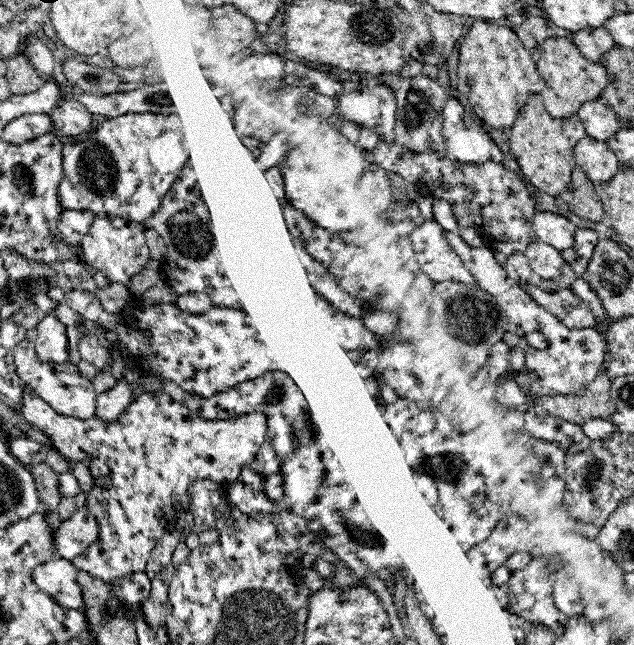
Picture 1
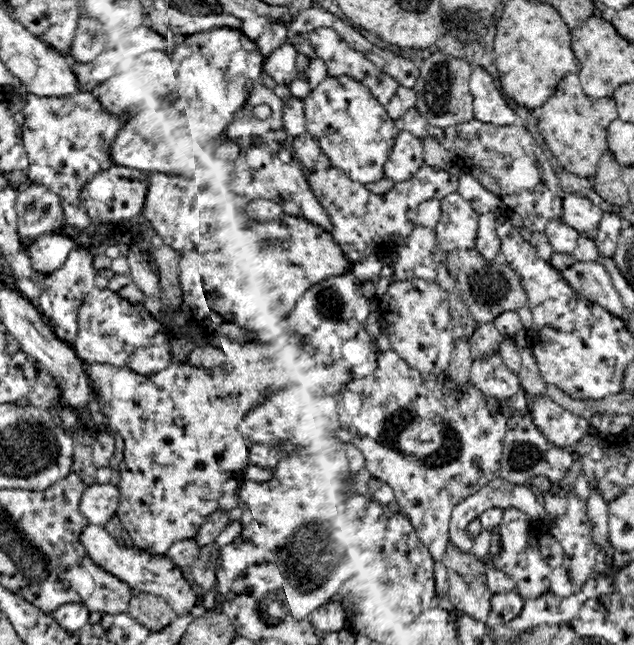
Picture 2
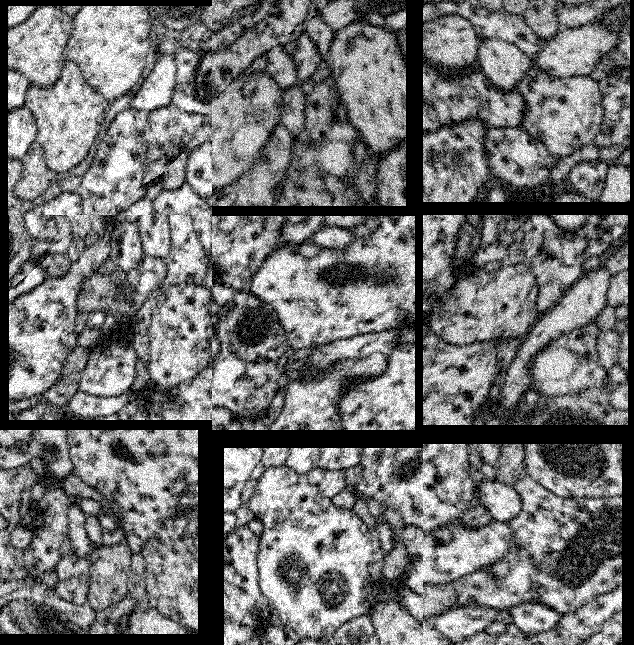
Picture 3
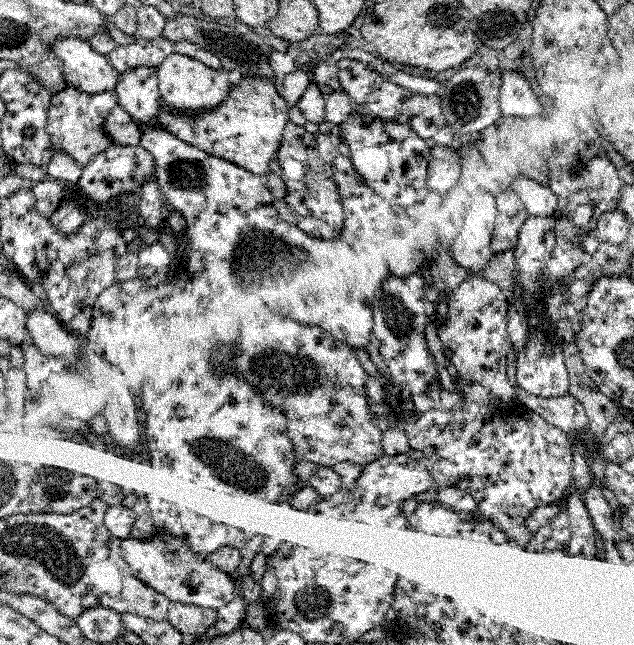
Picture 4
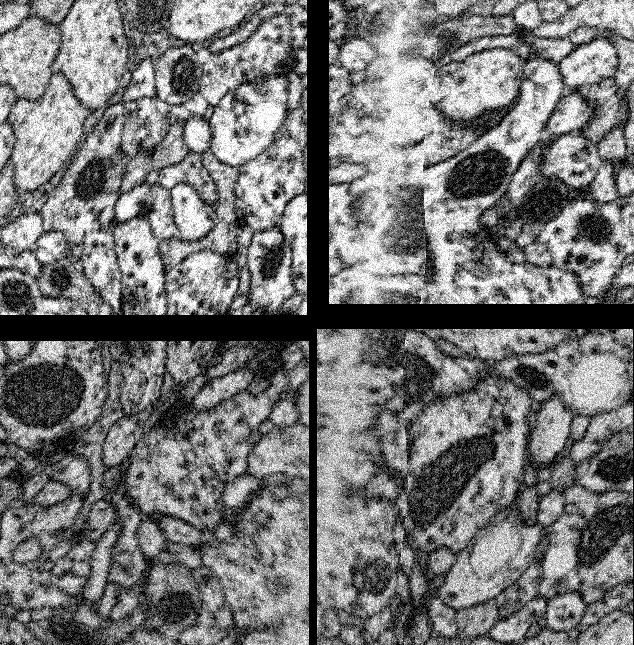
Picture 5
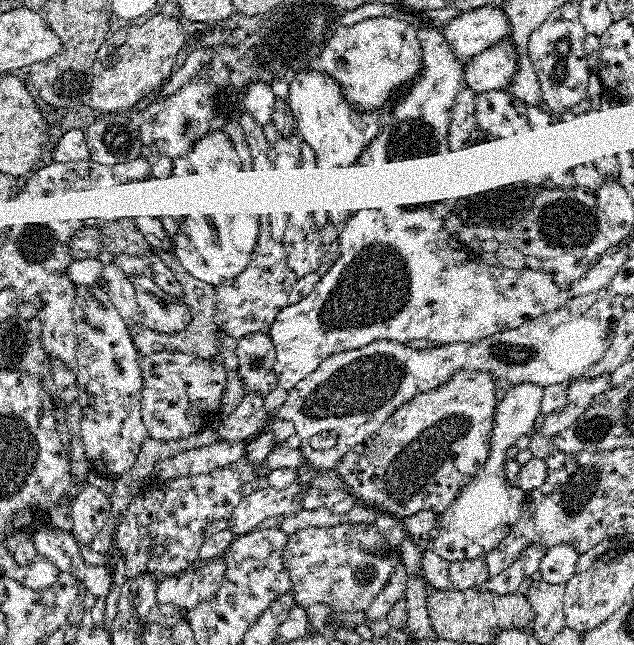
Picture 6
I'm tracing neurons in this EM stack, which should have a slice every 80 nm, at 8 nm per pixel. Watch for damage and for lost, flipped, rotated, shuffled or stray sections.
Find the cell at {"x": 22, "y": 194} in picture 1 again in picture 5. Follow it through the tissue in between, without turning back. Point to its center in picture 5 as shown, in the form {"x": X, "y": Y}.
{"x": 606, "y": 114}

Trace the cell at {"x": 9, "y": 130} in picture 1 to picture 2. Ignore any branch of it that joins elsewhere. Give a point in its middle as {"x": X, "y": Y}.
{"x": 123, "y": 95}

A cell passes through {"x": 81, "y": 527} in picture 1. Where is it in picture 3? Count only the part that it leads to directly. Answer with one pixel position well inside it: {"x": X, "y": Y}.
{"x": 500, "y": 500}

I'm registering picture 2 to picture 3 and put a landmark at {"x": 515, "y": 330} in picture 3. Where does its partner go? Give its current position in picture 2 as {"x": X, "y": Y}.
{"x": 91, "y": 357}

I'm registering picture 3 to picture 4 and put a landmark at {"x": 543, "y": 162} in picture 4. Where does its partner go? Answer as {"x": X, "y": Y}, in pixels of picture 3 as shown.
{"x": 150, "y": 169}

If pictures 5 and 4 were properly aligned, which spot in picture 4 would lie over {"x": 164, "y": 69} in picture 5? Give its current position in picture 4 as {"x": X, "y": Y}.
{"x": 485, "y": 90}

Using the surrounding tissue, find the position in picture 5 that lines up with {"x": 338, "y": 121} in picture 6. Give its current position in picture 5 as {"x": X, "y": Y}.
{"x": 419, "y": 108}

